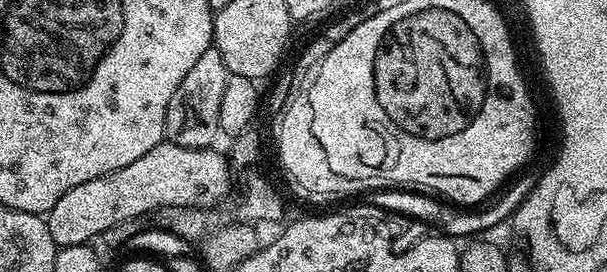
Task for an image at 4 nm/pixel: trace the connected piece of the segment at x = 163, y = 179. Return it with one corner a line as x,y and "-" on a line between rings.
162,140
155,148
151,148
151,152
147,152
147,156
139,156
139,160
127,164
127,168
119,168
115,172
111,172
107,176
99,176
95,180
87,180
87,184
79,184
79,188
71,188
71,192
63,192
63,196
59,196
55,208
51,208
47,215
49,231
55,240
55,244
60,248
62,246
83,246
92,243
94,240
100,239
103,232
107,232
107,228
111,228
115,224
119,224
123,220
131,220
131,216
143,216
143,212
152,212
155,208
163,208
164,206
195,206
198,208
210,208
216,202
221,202
229,194
229,170
231,171
231,163
224,153
220,154
216,148
203,147
180,147
168,140

